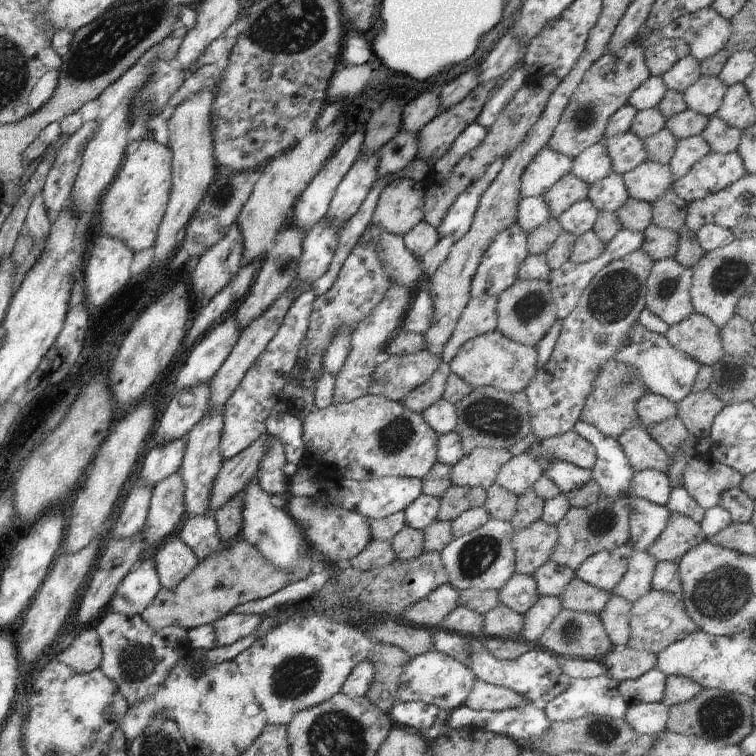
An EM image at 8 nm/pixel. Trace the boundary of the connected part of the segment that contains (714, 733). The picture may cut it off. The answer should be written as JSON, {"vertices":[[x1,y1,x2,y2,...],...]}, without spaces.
{"vertices":[[718,688,702,689,692,700,669,707,666,728,682,735,699,736,724,746,738,745,752,730,753,699,737,692,726,692]]}

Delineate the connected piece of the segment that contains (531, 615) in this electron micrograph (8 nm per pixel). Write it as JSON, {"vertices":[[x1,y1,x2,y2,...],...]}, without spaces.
{"vertices":[[560,597,538,598,538,602,524,614,524,626,522,626,522,634,520,634,521,640,536,643,562,609]]}

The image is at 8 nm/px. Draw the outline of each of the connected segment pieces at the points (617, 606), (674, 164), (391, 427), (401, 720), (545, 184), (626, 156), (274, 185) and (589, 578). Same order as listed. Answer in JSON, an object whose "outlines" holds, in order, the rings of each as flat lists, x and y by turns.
{"outlines":[[[612,594,603,612,598,614,613,646,626,645,630,638,629,620,632,606,633,603,625,598]],[[701,134,677,139,674,156,672,156,669,164,673,180,686,176,692,165,700,162,710,152,710,145,702,138]],[[367,394,349,403,316,408,303,419,302,427,306,457,320,468,330,466,334,472,347,479,372,480,398,476,422,480,436,463,436,442,439,434,424,422,422,413,412,412,404,408,401,401,391,401,380,395]],[[423,702,397,703,387,715,394,725,424,732,434,726,440,708]],[[547,146,542,148,520,176,520,194,523,197,541,197,560,178,572,170,573,158]],[[624,132,601,141,608,151,614,173,624,174,646,161,646,147,632,132]],[[338,117,323,131,310,130,294,148,286,150,284,154,278,154,276,158,272,158,266,164,264,171,253,186,252,194,248,197,237,218,238,230,242,234,244,244,245,262,261,260,272,250,280,228,291,221,293,205,299,195,306,190,311,180,333,156,332,152,334,152,336,144,340,142,342,131,346,128,346,124,342,120,344,118]],[[630,544,612,548,610,551,602,550,586,558,575,571,576,576,600,590,612,593,626,574,632,552,633,547]]]}

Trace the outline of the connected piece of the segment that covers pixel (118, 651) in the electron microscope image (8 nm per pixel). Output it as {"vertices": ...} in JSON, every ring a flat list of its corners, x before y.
{"vertices":[[118,613,104,614,94,628,102,648,100,670,118,686,120,694,128,702,128,708,136,706,144,696,156,694,170,670,174,670,174,666,193,650,185,628,174,625,154,630,141,616,126,618]]}

